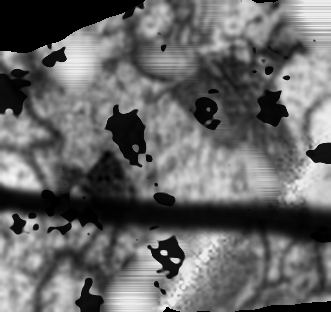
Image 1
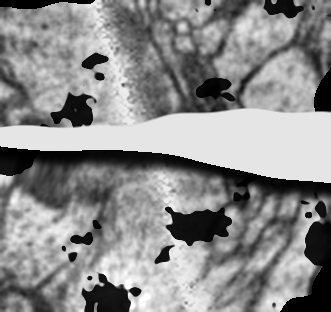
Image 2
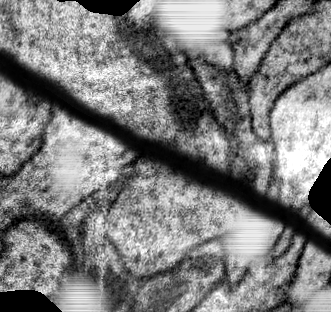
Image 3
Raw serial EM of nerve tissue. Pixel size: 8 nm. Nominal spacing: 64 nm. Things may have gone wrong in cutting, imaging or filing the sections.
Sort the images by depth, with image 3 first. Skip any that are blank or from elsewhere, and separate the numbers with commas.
3, 2, 1

